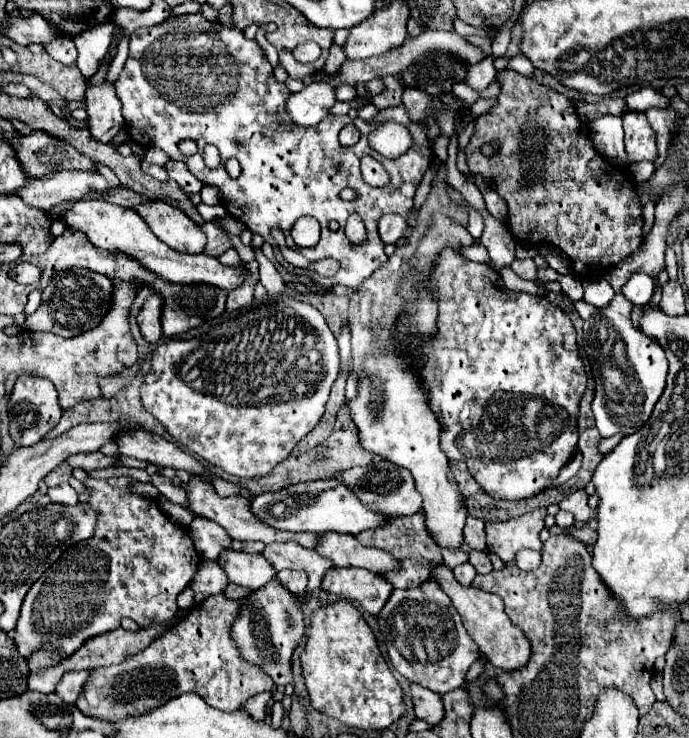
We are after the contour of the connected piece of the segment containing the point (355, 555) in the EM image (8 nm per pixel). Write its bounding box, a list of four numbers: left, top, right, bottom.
[316,535,400,573]

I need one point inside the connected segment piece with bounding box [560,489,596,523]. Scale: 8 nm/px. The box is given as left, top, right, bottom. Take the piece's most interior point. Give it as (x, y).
(577, 502)

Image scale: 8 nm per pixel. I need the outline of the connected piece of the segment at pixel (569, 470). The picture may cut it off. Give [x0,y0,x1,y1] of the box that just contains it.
[550,451,582,487]

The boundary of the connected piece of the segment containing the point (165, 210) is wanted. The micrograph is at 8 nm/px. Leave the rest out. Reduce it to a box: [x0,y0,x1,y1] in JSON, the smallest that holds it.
[134,201,206,253]

